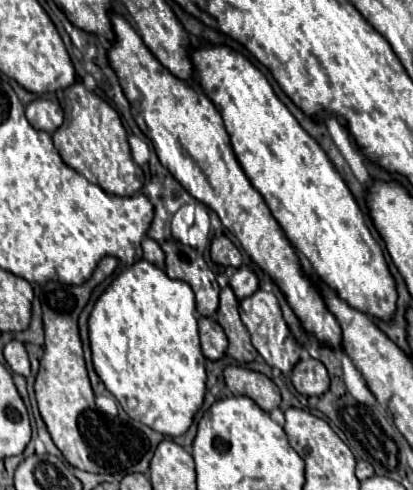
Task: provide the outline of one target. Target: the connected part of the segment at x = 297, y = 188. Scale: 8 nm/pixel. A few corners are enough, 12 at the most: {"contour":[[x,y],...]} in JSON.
{"contour":[[229,47],[191,57],[291,245],[379,321],[395,279],[327,153]]}

